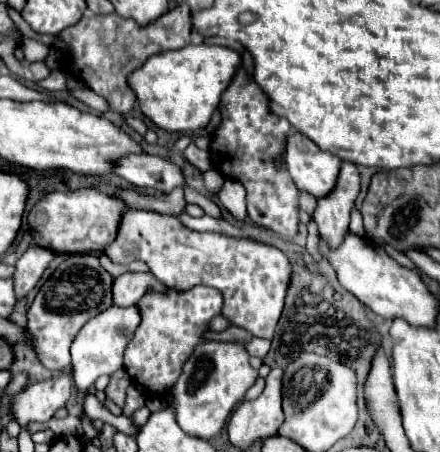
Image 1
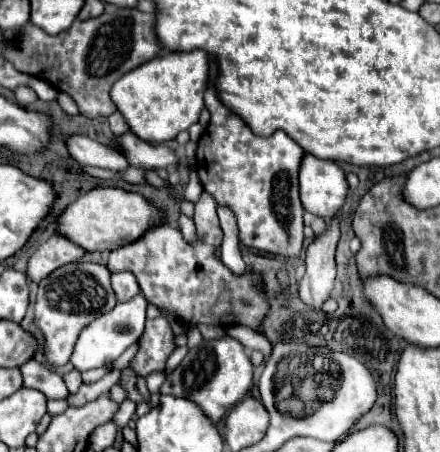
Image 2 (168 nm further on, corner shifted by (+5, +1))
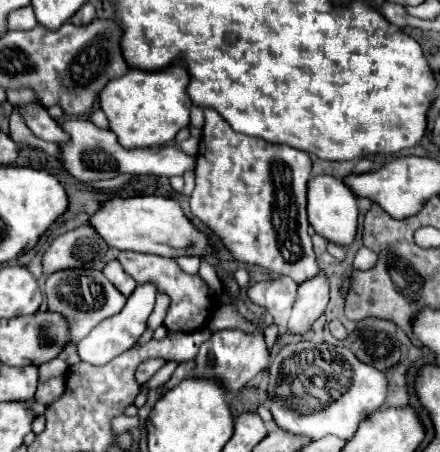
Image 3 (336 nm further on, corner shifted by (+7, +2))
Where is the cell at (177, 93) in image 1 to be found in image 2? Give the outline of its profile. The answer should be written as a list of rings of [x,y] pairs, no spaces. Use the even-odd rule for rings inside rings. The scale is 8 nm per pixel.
[[[202,49],[186,53],[164,53],[138,69],[132,69],[112,87],[112,101],[126,117],[130,131],[148,143],[164,143],[180,131],[198,123],[204,109],[204,91],[208,83],[208,55]]]

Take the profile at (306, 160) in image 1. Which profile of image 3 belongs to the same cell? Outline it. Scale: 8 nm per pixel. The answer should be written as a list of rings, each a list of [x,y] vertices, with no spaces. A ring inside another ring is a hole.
[[[316,176],[308,184],[308,220],[314,226],[316,234],[326,242],[338,244],[340,248],[348,248],[354,242],[358,230],[358,206],[352,190],[340,182],[340,178],[332,176]]]

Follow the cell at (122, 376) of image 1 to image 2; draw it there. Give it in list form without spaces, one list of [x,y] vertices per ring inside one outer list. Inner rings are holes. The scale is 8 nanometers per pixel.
[[[124,369],[124,371],[122,371],[118,383],[124,387],[124,391],[126,391],[126,395],[128,395],[130,401],[134,401],[136,405],[140,405],[140,403],[148,403],[148,401],[136,391],[136,375],[134,375],[130,369]]]

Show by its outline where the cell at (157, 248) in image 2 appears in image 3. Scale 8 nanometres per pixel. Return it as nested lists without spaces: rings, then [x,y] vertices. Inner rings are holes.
[[[120,252],[118,262],[122,264],[122,268],[138,282],[154,282],[158,286],[158,290],[166,292],[170,296],[170,308],[168,308],[168,316],[164,320],[164,326],[168,330],[176,330],[176,332],[194,332],[200,330],[202,324],[208,322],[210,318],[210,310],[212,310],[212,298],[208,294],[206,284],[202,282],[200,276],[190,276],[184,274],[174,258],[162,258],[162,256],[154,256],[154,254],[138,254],[138,252]]]

